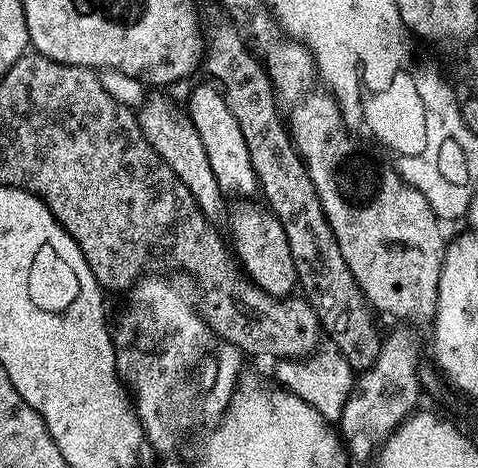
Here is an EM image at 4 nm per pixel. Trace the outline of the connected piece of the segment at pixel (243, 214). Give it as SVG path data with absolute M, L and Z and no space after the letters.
M240 201L236 208L229 210L226 215L226 224L232 230L231 248L235 258L242 268L245 276L256 287L260 287L266 293L277 297L288 297L297 290L296 270L294 269L294 257L290 257L290 241L286 241L286 229L282 229L282 221L268 210L267 206L247 207L247 202Z

